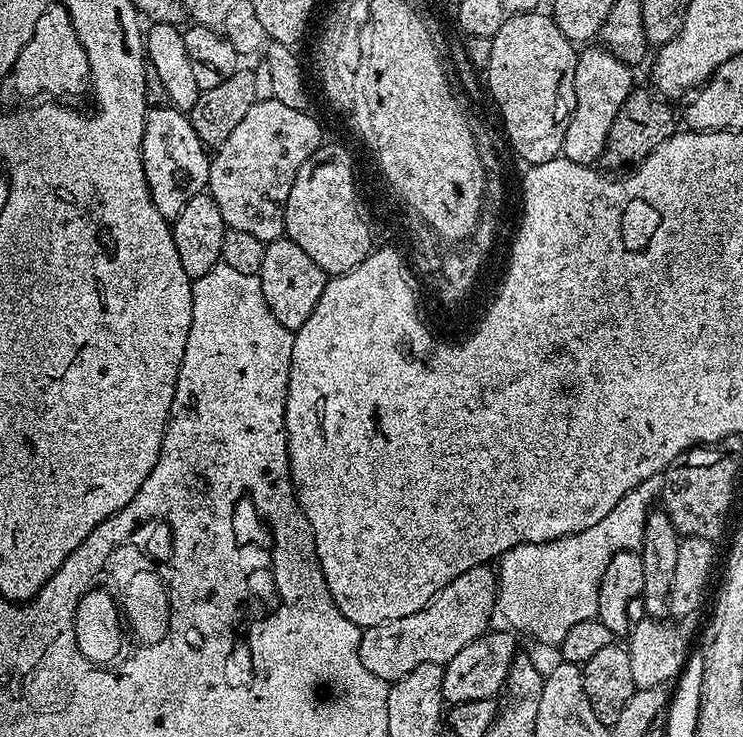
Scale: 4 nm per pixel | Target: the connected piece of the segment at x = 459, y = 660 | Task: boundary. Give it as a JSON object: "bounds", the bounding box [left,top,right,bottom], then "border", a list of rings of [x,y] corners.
{"bounds":[442,631,518,706],"border":[[[503,631],[485,632],[477,640],[470,642],[470,646],[458,650],[458,654],[454,654],[454,658],[450,658],[450,662],[444,665],[442,694],[445,705],[455,706],[483,700],[496,700],[499,692],[505,691],[508,671],[518,654],[518,648],[516,648],[517,637],[511,631]]]}

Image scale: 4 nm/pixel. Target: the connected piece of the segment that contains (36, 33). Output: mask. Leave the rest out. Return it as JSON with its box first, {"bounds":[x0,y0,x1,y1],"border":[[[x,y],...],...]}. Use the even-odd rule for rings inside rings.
{"bounds":[6,2,90,98],"border":[[[59,2],[52,3],[33,19],[32,33],[18,54],[16,65],[8,73],[6,87],[12,96],[40,96],[45,92],[48,98],[80,96],[89,91],[90,73],[86,50],[74,30],[70,14]]]}

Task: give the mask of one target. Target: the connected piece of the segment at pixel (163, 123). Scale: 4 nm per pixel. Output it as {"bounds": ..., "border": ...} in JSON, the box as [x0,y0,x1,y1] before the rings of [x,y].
{"bounds":[142,106,210,220],"border":[[[171,106],[149,107],[142,134],[142,162],[150,198],[154,198],[154,206],[158,206],[164,220],[176,220],[186,202],[207,189],[210,156],[204,152],[206,145],[194,130],[191,115]]]}

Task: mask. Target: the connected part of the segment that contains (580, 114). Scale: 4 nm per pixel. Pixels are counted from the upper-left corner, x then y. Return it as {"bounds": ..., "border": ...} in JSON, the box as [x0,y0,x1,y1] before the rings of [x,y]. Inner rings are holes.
{"bounds":[562,46,634,165],"border":[[[588,46],[577,55],[574,70],[574,106],[566,126],[566,138],[562,142],[563,159],[579,164],[595,165],[603,157],[606,138],[622,102],[634,90],[633,69],[624,64],[603,46]]]}

